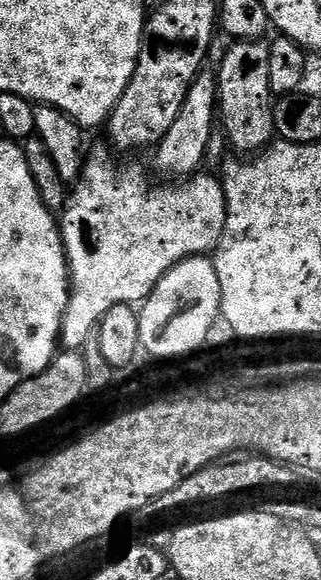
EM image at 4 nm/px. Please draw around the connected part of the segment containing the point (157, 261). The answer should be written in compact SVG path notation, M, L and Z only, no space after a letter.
M107 144L86 151L83 172L68 193L67 204L61 211L63 247L67 253L67 267L71 270L71 295L59 333L63 350L82 351L90 338L92 341L109 308L117 308L122 302L146 302L155 285L178 262L217 251L225 232L227 201L223 183L216 175L214 178L211 174L196 172L178 184L163 184L167 186L155 186L151 190L151 182L141 167L118 166L114 156L112 147Z

